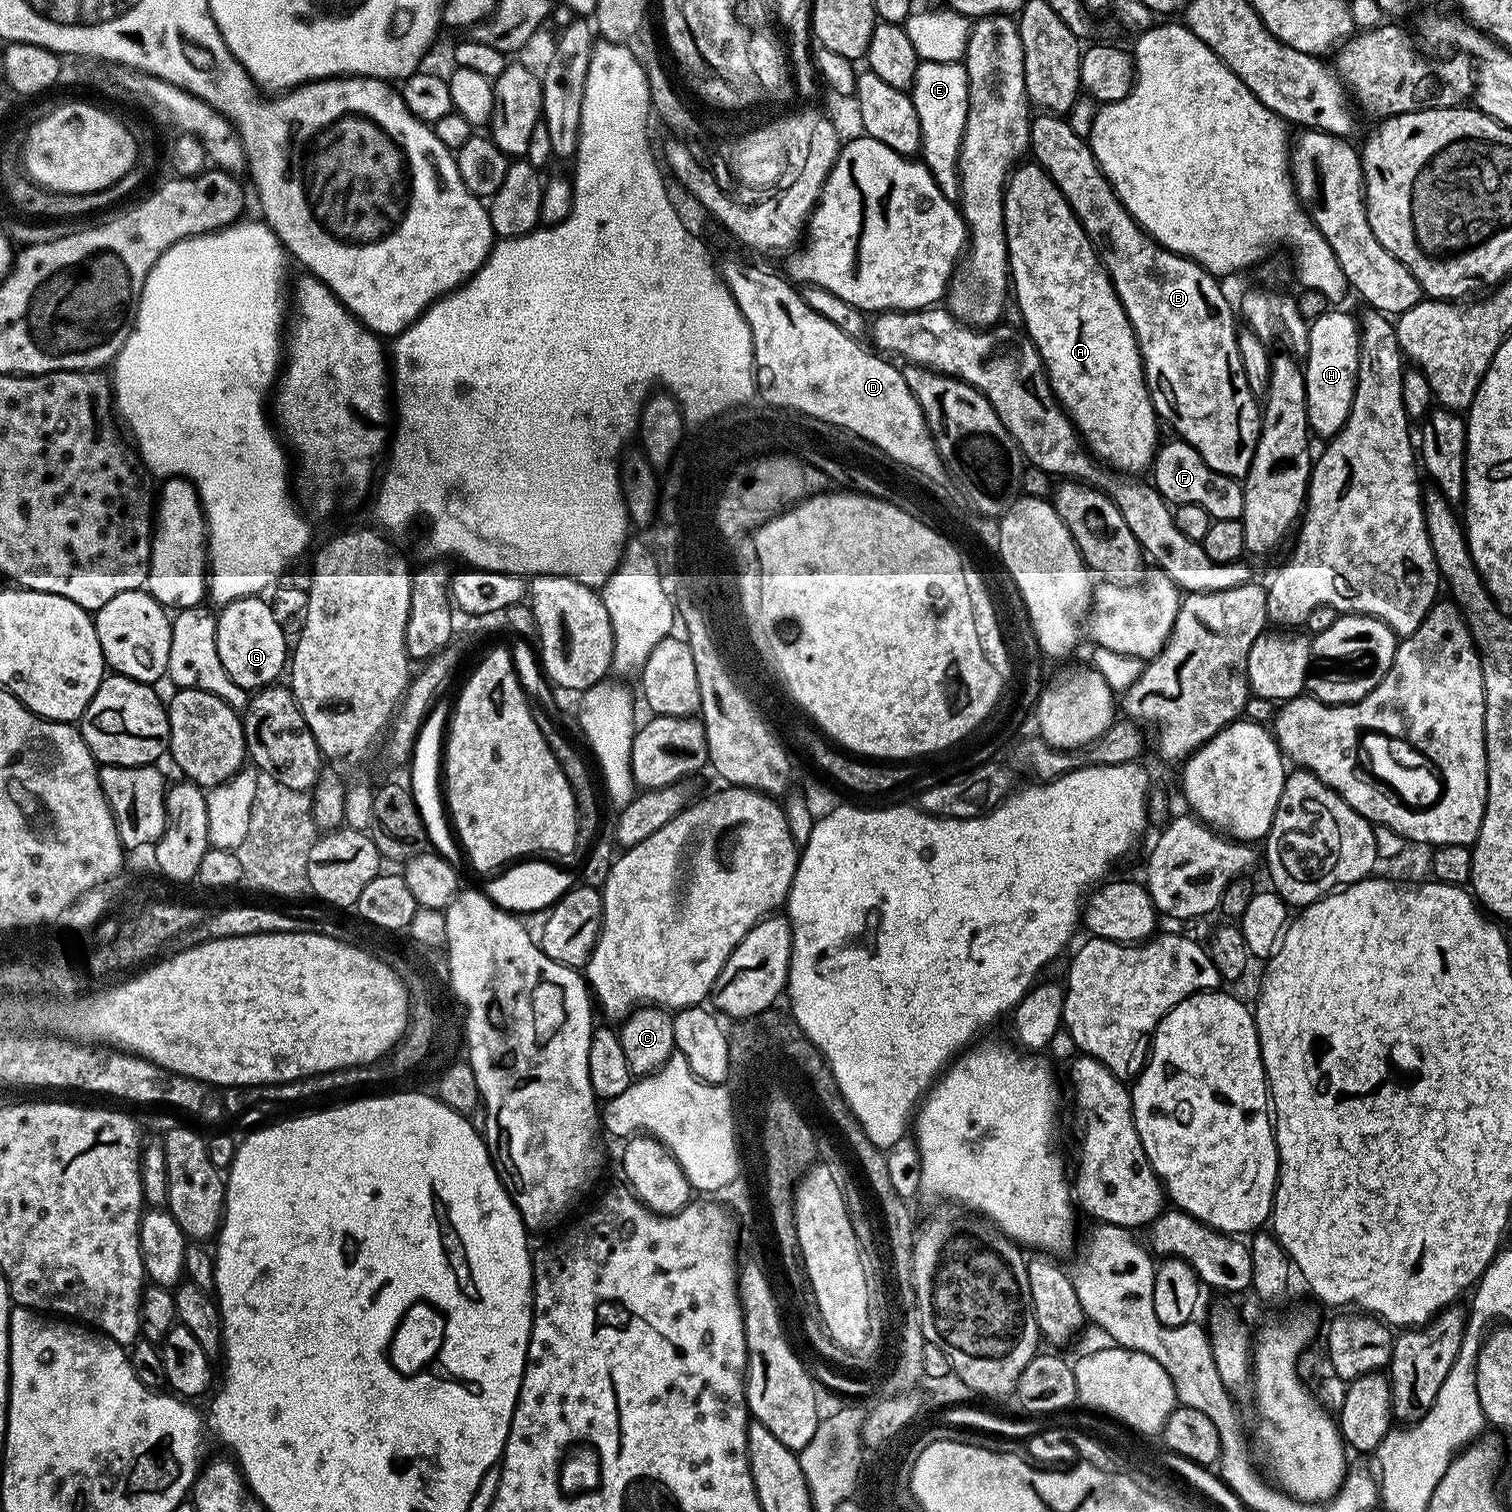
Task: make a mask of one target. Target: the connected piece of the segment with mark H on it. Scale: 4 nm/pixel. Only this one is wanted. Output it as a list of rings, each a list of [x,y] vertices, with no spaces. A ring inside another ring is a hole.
[[[1329,310],[1309,323],[1308,361],[1304,360],[1302,367],[1308,399],[1308,422],[1317,437],[1331,438],[1342,430],[1354,398],[1359,354],[1360,326],[1355,315]]]

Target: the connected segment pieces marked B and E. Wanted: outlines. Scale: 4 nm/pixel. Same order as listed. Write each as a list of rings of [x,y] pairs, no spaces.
[[[1040,114],[1040,117],[1035,117],[1032,120],[1032,139],[1030,141],[1030,152],[1035,163],[1039,164],[1048,177],[1058,186],[1058,190],[1062,190],[1062,194],[1066,198],[1066,202],[1074,210],[1074,214],[1078,218],[1078,222],[1086,230],[1086,234],[1092,239],[1092,244],[1095,246],[1100,258],[1100,263],[1108,277],[1112,280],[1114,290],[1118,294],[1118,298],[1122,302],[1122,306],[1126,310],[1126,314],[1132,323],[1132,329],[1136,335],[1136,341],[1140,347],[1140,357],[1144,360],[1144,377],[1148,383],[1148,393],[1152,399],[1152,405],[1156,411],[1157,417],[1165,425],[1169,424],[1173,428],[1175,435],[1181,440],[1185,440],[1190,446],[1194,446],[1194,450],[1198,450],[1198,454],[1215,470],[1227,476],[1235,476],[1244,478],[1248,473],[1248,468],[1251,465],[1251,460],[1254,458],[1255,446],[1259,440],[1261,426],[1261,409],[1258,407],[1257,397],[1253,396],[1250,386],[1246,386],[1246,374],[1242,370],[1242,358],[1238,354],[1238,316],[1234,311],[1234,304],[1224,297],[1224,292],[1220,289],[1221,281],[1212,273],[1197,264],[1195,260],[1188,259],[1187,256],[1179,256],[1176,252],[1166,250],[1160,244],[1156,243],[1152,237],[1143,232],[1134,222],[1134,218],[1126,210],[1126,206],[1122,206],[1122,202],[1117,198],[1116,193],[1112,191],[1112,184],[1104,176],[1104,172],[1100,169],[1100,163],[1094,158],[1092,153],[1092,145],[1087,139],[1079,137],[1078,134],[1068,125],[1067,119],[1060,114]]]
[[[920,60],[910,89],[918,114],[922,162],[930,170],[938,190],[953,202],[960,199],[960,147],[968,117],[968,75],[963,63]]]

